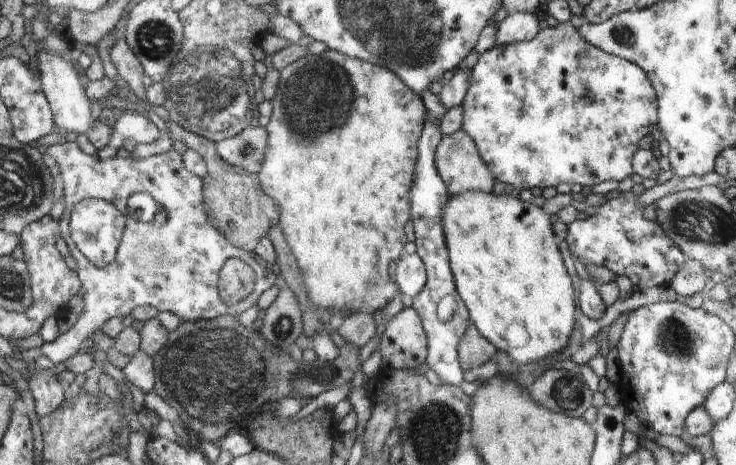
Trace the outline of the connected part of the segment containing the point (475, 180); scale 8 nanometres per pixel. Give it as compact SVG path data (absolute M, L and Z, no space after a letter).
M463 129L441 136L441 143L437 146L436 165L442 182L444 182L451 196L464 194L464 192L490 193L495 185L496 180L490 174L490 170L485 162L482 162L472 136L468 136Z

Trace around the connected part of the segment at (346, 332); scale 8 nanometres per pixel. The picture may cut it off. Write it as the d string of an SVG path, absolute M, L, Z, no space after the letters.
M367 310L356 311L339 320L336 329L346 343L354 344L356 348L362 348L376 334L374 316Z

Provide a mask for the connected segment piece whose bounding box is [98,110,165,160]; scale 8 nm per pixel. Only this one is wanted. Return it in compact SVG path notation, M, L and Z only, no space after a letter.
M135 110L124 111L113 129L112 142L106 148L99 149L98 157L104 160L116 158L126 140L134 140L137 144L150 144L165 136L154 120L150 120L143 112Z

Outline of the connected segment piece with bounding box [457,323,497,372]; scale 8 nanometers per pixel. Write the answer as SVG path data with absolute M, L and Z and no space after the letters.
M474 324L466 328L460 344L458 344L457 357L462 370L476 370L486 364L492 356L495 356L497 348L488 342Z

